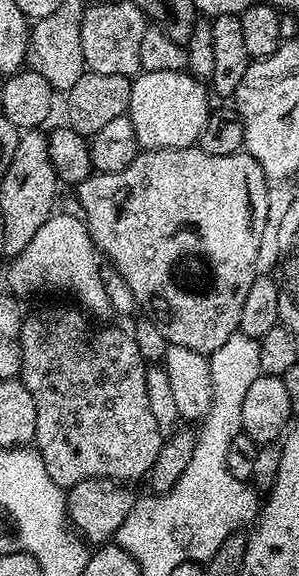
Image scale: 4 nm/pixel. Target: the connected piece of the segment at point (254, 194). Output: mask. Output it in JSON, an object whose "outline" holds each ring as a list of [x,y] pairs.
{"outline":[[[191,146],[188,148],[156,148],[153,150],[139,151],[138,156],[128,166],[119,172],[99,172],[92,174],[84,183],[77,185],[78,200],[86,211],[84,223],[90,230],[90,237],[94,240],[95,249],[100,250],[103,257],[106,256],[114,263],[113,268],[128,282],[134,294],[135,301],[142,304],[158,319],[166,344],[176,346],[188,346],[188,350],[212,353],[220,350],[232,334],[239,331],[238,323],[240,314],[244,310],[244,298],[248,298],[248,290],[252,290],[254,277],[259,275],[256,266],[256,254],[260,250],[258,241],[264,234],[264,222],[268,218],[268,198],[270,188],[264,170],[245,151],[233,152],[230,156],[217,156],[216,154],[204,154],[201,148]]]}

